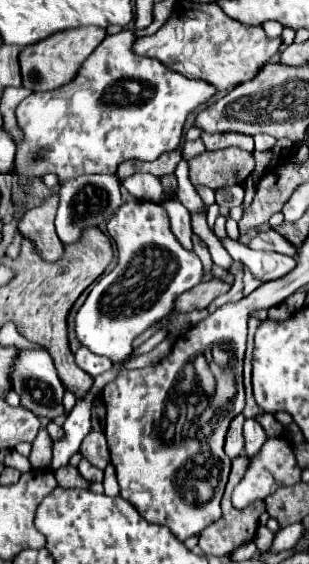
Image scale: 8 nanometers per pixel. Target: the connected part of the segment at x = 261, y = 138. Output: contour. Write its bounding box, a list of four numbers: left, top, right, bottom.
[254,134,276,151]

